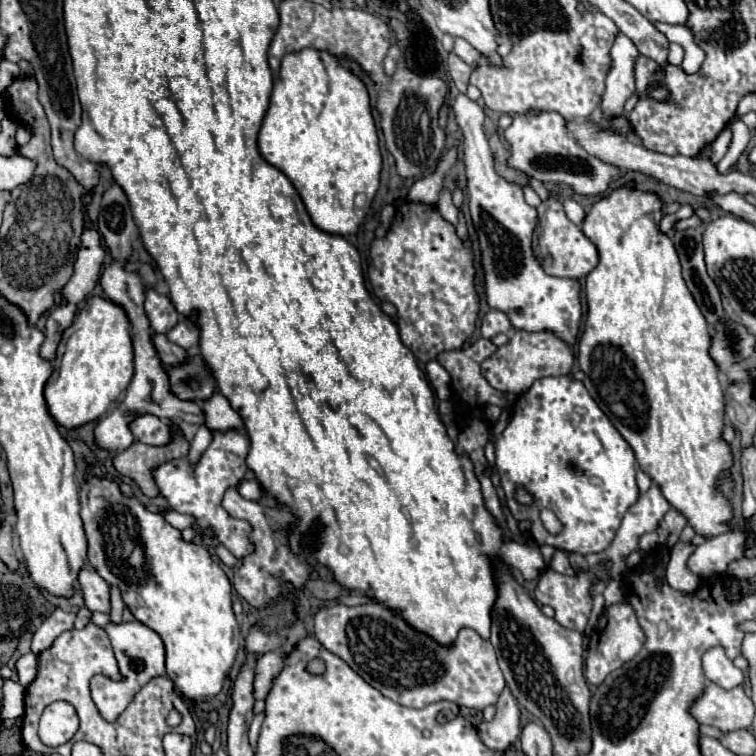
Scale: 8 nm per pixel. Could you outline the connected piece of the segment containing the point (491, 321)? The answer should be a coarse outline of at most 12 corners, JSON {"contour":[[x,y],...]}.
{"contour":[[490,309],[482,319],[482,337],[512,333],[506,313]]}

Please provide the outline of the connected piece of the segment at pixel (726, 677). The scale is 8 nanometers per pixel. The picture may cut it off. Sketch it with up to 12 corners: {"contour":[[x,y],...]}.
{"contour":[[722,647],[704,653],[706,679],[722,689],[734,689],[744,673]]}

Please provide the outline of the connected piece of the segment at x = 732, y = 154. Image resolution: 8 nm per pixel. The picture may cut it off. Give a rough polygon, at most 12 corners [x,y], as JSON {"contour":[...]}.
{"contour":[[740,119],[730,121],[732,141],[716,165],[720,173],[746,151],[752,131]]}

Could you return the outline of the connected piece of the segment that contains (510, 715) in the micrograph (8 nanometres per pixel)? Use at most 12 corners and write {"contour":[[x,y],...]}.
{"contour":[[508,687],[494,719],[478,725],[482,743],[506,751],[520,735],[520,707]]}

